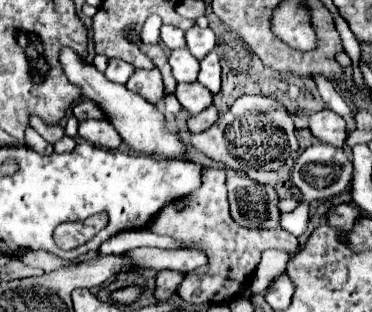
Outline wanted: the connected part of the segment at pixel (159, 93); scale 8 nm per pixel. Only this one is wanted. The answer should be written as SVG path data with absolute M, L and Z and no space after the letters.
M158 68L136 70L134 76L128 80L126 88L140 94L150 104L158 104L164 98L164 84L162 84L162 76L160 76Z

